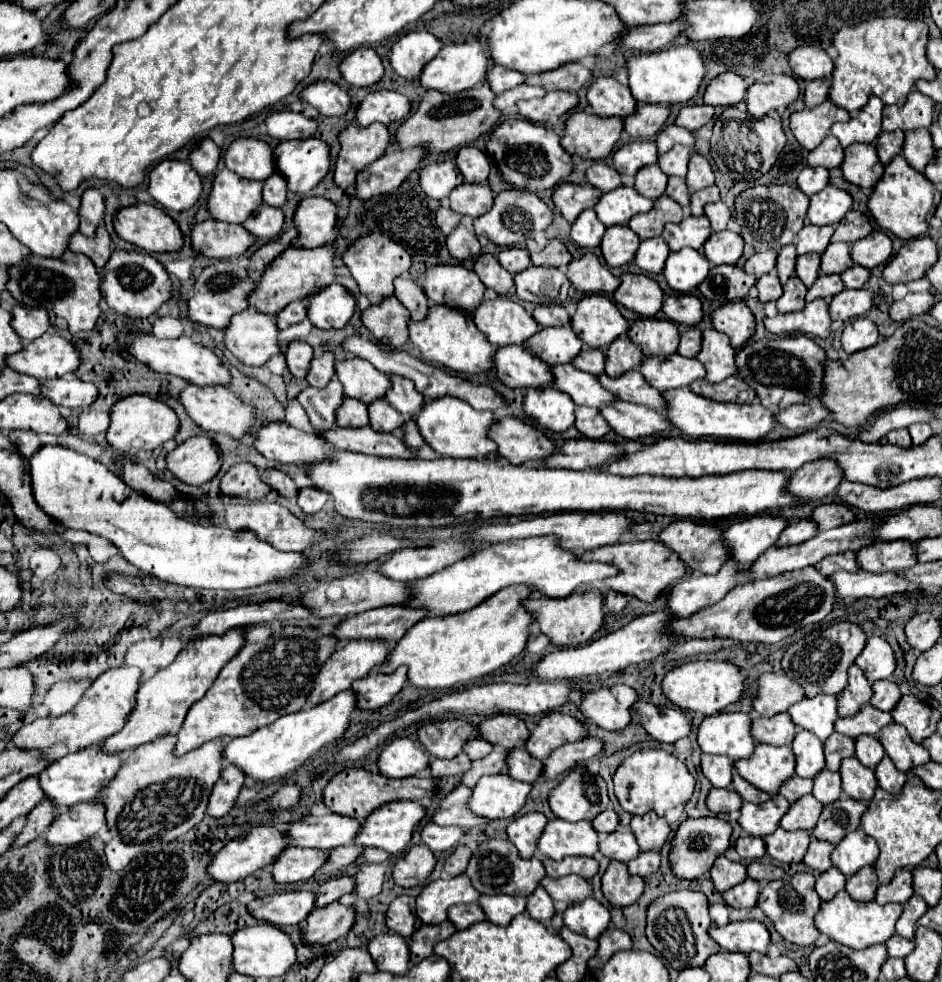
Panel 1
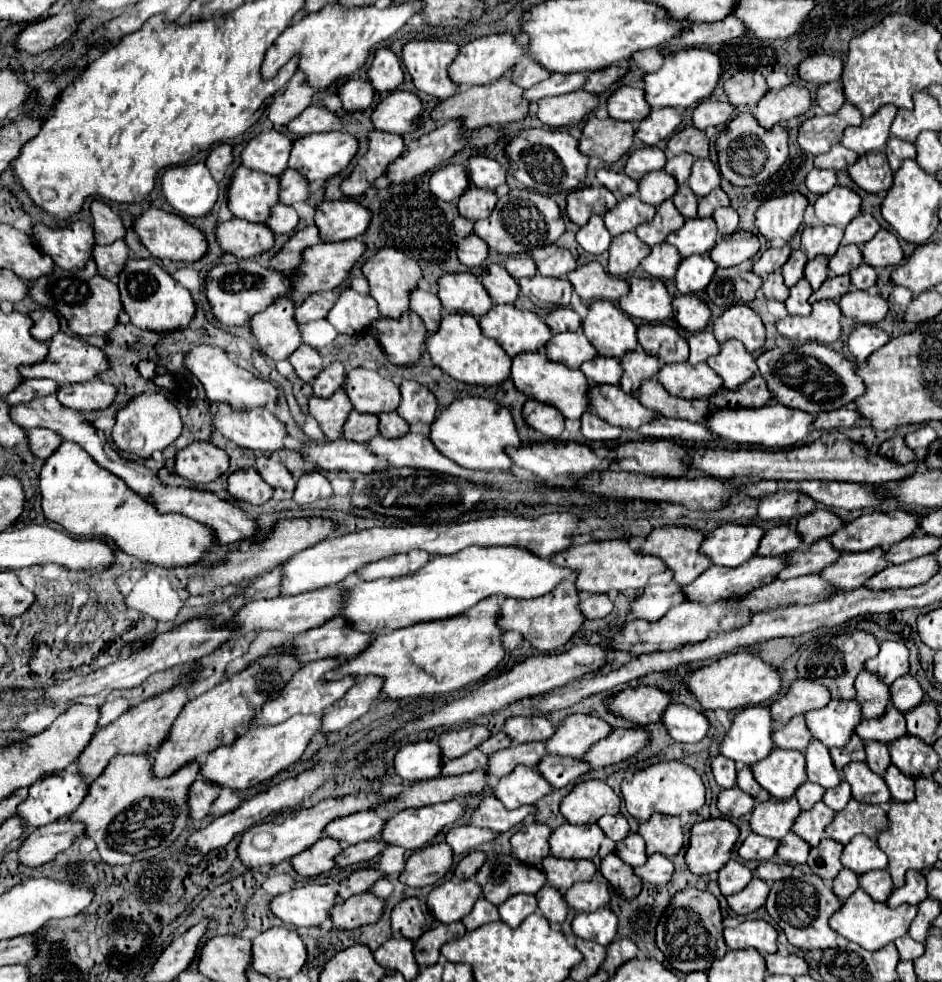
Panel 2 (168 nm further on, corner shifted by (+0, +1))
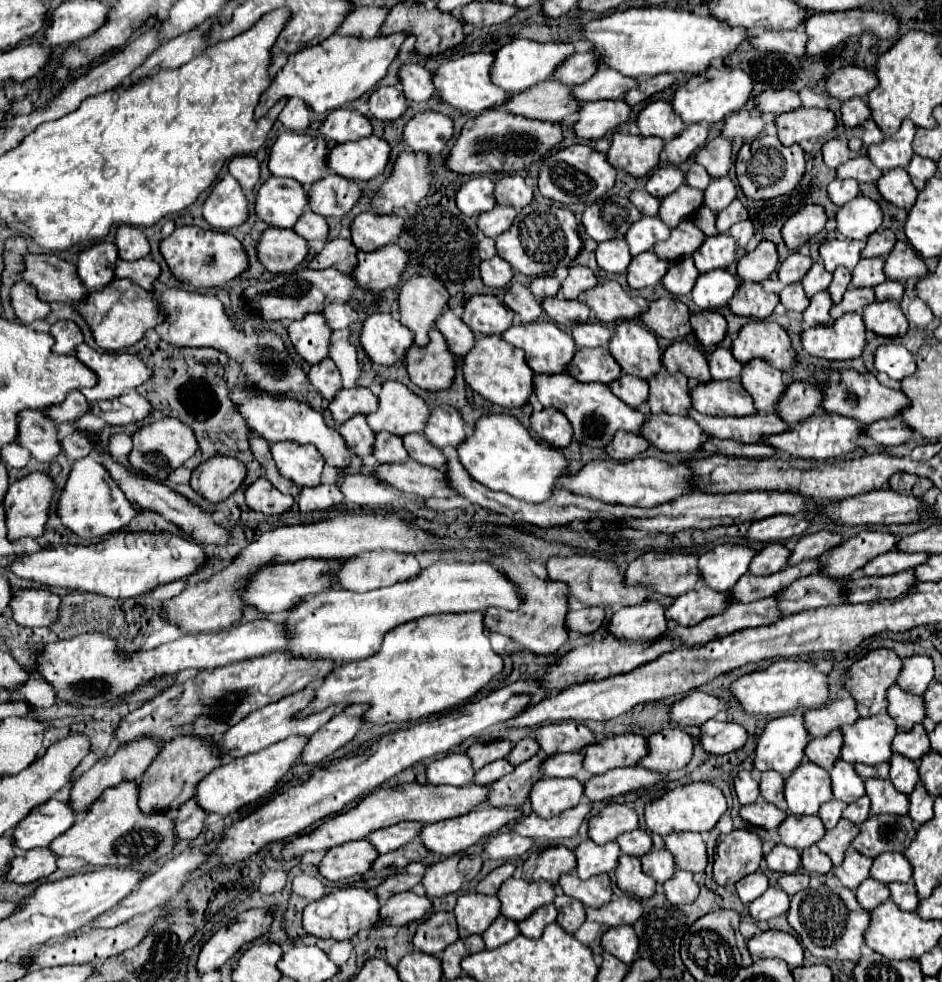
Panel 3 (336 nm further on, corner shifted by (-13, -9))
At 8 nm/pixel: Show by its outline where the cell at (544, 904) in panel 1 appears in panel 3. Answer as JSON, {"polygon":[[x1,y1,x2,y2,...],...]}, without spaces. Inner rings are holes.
{"polygon":[[559,894,555,898,555,908,557,908,557,924,573,934,583,922,585,922,585,906,567,894]]}

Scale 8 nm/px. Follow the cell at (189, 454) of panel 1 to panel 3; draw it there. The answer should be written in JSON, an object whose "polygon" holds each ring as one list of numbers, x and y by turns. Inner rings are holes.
{"polygon":[[213,456,201,462,191,474,191,486,209,502,227,500,245,478,245,466,237,458]]}

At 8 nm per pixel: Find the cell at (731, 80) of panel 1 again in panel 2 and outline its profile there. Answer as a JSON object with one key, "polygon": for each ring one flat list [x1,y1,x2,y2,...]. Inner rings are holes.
{"polygon":[[738,72,724,82,724,92,734,106,756,104,768,90,768,84,764,86,764,76,758,72]]}

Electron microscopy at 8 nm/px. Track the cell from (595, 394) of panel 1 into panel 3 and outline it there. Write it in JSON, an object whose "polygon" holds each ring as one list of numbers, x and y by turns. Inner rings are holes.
{"polygon":[[645,414,641,436,661,452,695,452,707,434,689,416]]}

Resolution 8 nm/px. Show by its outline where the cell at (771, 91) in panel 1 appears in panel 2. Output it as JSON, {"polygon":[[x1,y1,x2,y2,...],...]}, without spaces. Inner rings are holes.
{"polygon":[[786,86,782,90,770,90,756,106,754,118,764,126,772,128,774,124,788,122,790,118,802,116,812,104,810,92,802,86]]}

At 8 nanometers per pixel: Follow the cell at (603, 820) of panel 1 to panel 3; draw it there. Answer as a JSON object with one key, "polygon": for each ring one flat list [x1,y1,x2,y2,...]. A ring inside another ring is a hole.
{"polygon":[[639,828,619,834,615,842,619,844,621,852,625,852,629,856,637,856,637,858,641,858,643,854,647,854,651,850,651,836]]}

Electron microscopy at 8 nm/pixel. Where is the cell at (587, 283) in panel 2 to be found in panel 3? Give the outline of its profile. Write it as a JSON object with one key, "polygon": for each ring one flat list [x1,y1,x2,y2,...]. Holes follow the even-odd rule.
{"polygon":[[617,280,597,284,583,294,583,300,605,324,635,318,641,310,647,310,647,300,639,296,629,296]]}

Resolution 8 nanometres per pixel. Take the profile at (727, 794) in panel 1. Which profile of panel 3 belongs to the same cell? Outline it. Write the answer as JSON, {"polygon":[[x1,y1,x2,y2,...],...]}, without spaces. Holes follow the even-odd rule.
{"polygon":[[757,800,753,804,741,806,739,814,745,822,749,822,753,826,759,826,759,828,765,828,765,830,777,828,787,816,783,810,779,810,777,806,765,802,765,800]]}

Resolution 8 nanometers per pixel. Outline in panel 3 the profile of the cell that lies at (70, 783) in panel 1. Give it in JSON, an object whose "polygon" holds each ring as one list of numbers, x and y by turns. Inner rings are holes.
{"polygon":[[55,800,33,808,13,830,13,840,19,850,49,846,57,836,65,834,75,824,77,812,67,800]]}

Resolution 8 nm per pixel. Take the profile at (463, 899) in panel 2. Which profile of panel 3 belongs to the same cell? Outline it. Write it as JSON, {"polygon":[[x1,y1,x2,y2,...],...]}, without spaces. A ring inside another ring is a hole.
{"polygon":[[477,892,461,894,455,904,455,916,459,938,483,934,489,928,489,924,499,916,499,898]]}

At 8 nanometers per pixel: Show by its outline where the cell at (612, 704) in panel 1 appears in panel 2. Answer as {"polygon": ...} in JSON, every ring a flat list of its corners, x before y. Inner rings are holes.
{"polygon":[[638,686,622,690,614,698,608,698,606,704,612,714,646,726,662,718,662,712,672,704,672,696,656,686]]}

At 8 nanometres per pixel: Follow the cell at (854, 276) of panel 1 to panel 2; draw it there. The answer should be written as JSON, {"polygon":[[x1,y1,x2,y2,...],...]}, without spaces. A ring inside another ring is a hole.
{"polygon":[[862,262,856,270,850,272,850,278,852,278,852,286,856,286,858,290,868,290,876,284,876,270,866,262]]}

